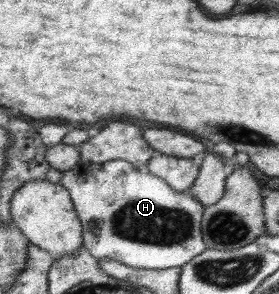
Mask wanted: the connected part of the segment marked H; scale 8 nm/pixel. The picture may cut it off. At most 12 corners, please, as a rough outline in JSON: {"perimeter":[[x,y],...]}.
{"perimeter":[[129,161],[63,171],[99,260],[181,267],[205,205]]}

